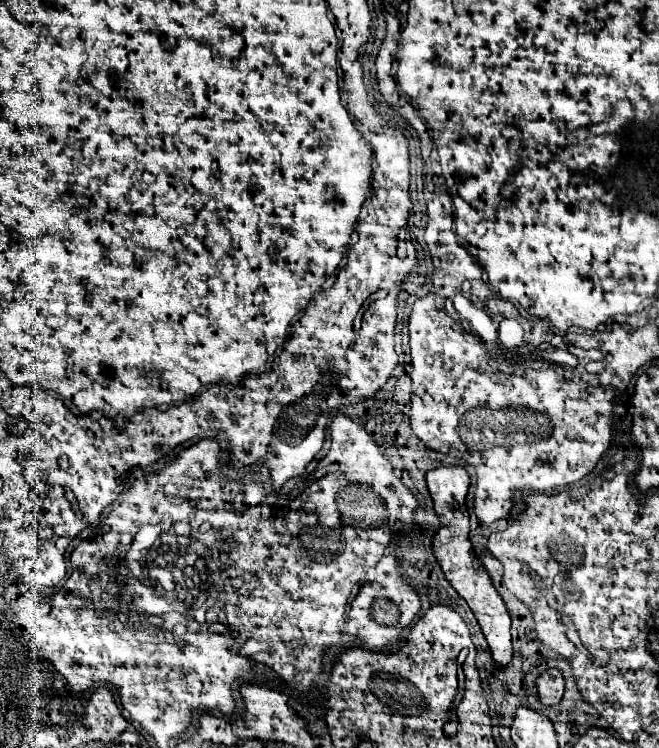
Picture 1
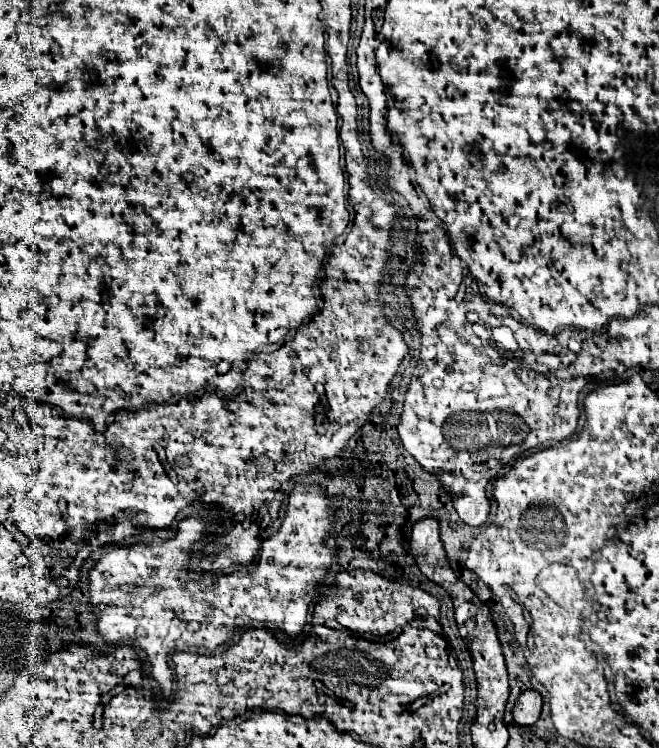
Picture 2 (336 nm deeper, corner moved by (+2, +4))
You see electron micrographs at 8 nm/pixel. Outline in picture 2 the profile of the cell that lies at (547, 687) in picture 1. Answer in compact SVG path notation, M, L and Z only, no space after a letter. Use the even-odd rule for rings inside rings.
M529 689L529 691L521 693L513 705L513 723L521 725L521 727L533 725L541 715L541 705L543 705L543 699L537 691Z

